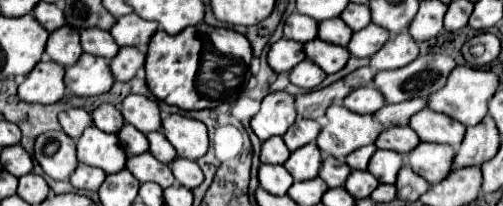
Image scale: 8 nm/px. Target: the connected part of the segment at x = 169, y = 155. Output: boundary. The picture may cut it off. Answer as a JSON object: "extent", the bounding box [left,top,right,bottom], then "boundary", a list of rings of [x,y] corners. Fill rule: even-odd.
{"extent":[148,131,178,165],"boundary":[[[162,131],[150,133],[150,135],[148,135],[148,141],[150,141],[150,153],[152,153],[158,161],[170,165],[170,163],[178,157],[176,151],[174,151],[174,147],[170,145],[170,141],[164,137]]]}

